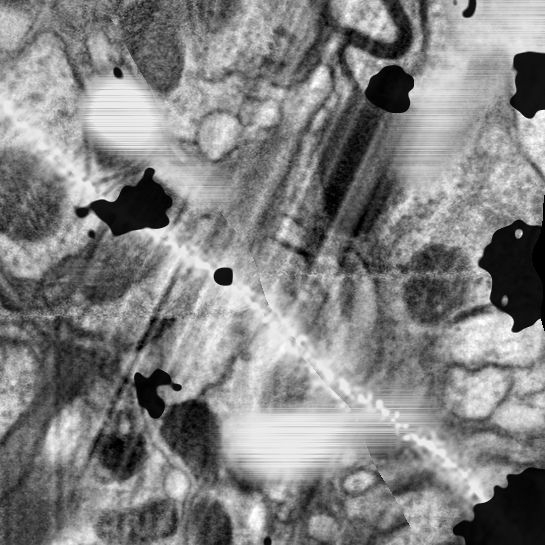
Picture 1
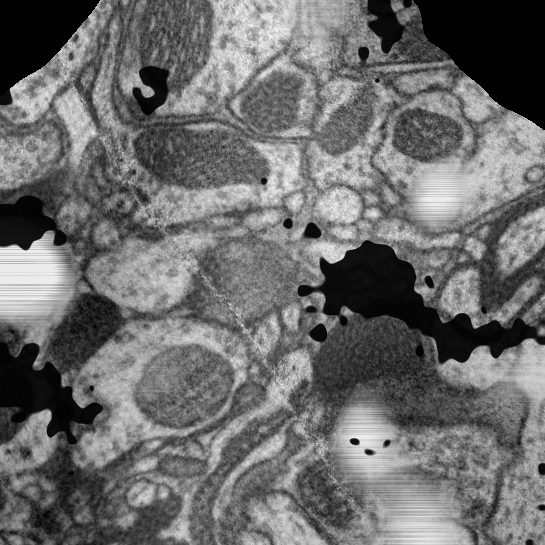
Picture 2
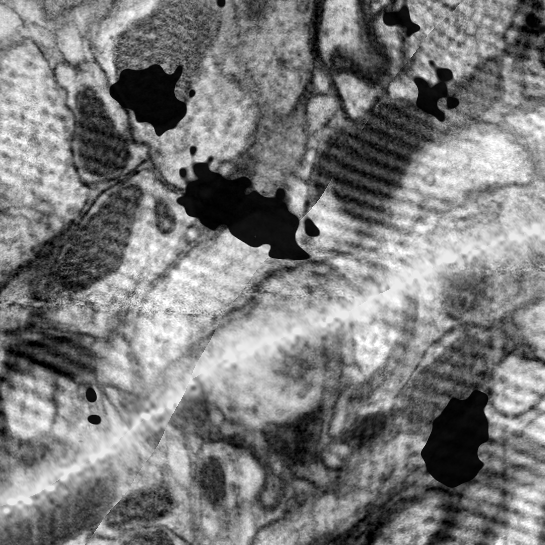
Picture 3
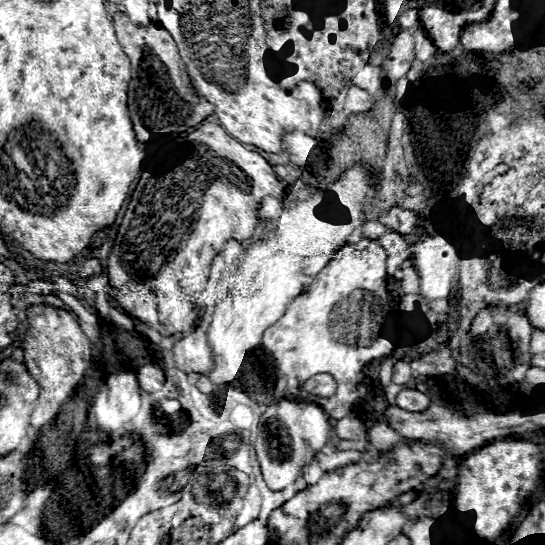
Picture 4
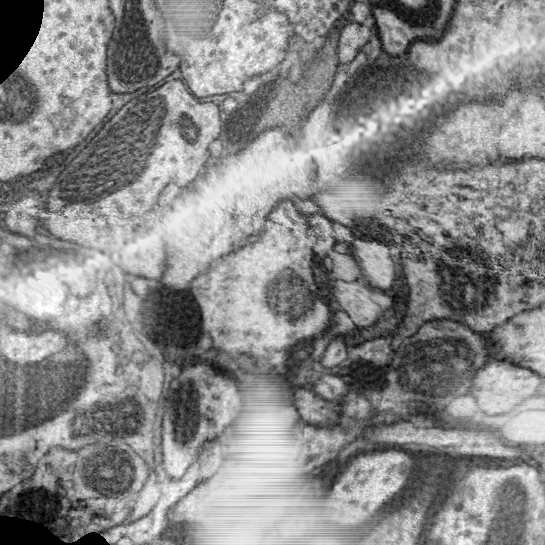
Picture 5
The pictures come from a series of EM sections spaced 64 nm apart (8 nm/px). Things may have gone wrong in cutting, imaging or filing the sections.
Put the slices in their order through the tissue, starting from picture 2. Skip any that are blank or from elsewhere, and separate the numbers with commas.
2, 1, 4, 5, 3

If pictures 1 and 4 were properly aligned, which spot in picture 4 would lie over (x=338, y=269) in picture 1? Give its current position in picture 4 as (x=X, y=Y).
(x=427, y=243)

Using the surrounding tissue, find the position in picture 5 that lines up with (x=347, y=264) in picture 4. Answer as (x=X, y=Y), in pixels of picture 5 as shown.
(x=273, y=233)

